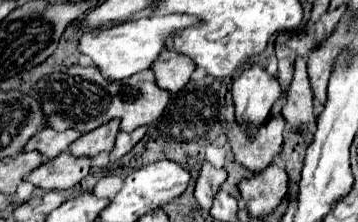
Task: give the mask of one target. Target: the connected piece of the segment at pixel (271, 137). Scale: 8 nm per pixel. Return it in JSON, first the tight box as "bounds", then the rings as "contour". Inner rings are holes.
{"bounds":[223,115,285,171],"contour":[[[271,115],[263,127],[253,131],[253,137],[247,137],[245,129],[233,119],[227,119],[223,127],[231,139],[235,159],[249,171],[263,171],[283,151],[285,119],[281,115]]]}

